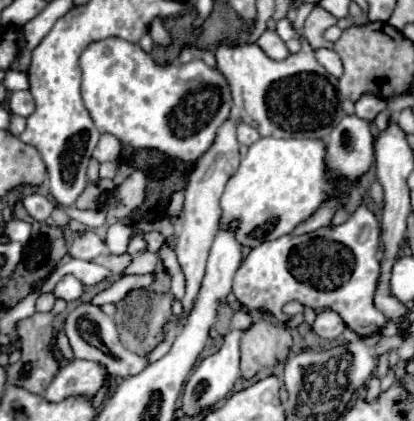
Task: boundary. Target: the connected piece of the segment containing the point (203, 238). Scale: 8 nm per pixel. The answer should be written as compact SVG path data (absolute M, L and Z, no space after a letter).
M228 117L228 121L224 121L224 125L220 125L218 133L216 133L216 141L210 145L208 153L204 153L204 157L200 157L200 161L196 161L196 165L192 167L190 175L188 175L188 183L184 189L184 211L182 211L182 223L178 227L178 241L176 241L176 257L178 263L186 275L186 295L182 299L184 305L184 313L190 313L194 297L200 289L204 271L206 271L206 259L210 253L210 245L216 237L218 231L218 221L220 221L220 195L224 191L226 181L232 177L232 173L236 173L238 165L240 165L240 145L236 141L236 123L232 121L232 117Z

